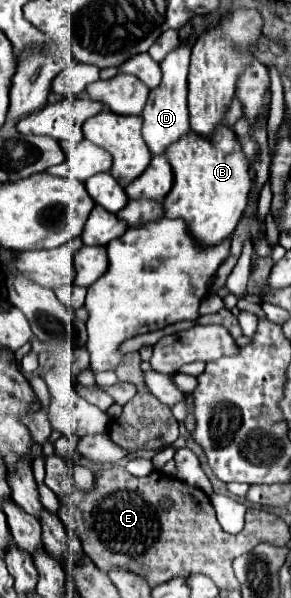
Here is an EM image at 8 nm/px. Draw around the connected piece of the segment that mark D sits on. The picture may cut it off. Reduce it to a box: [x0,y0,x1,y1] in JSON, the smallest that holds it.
[143,42,191,154]

